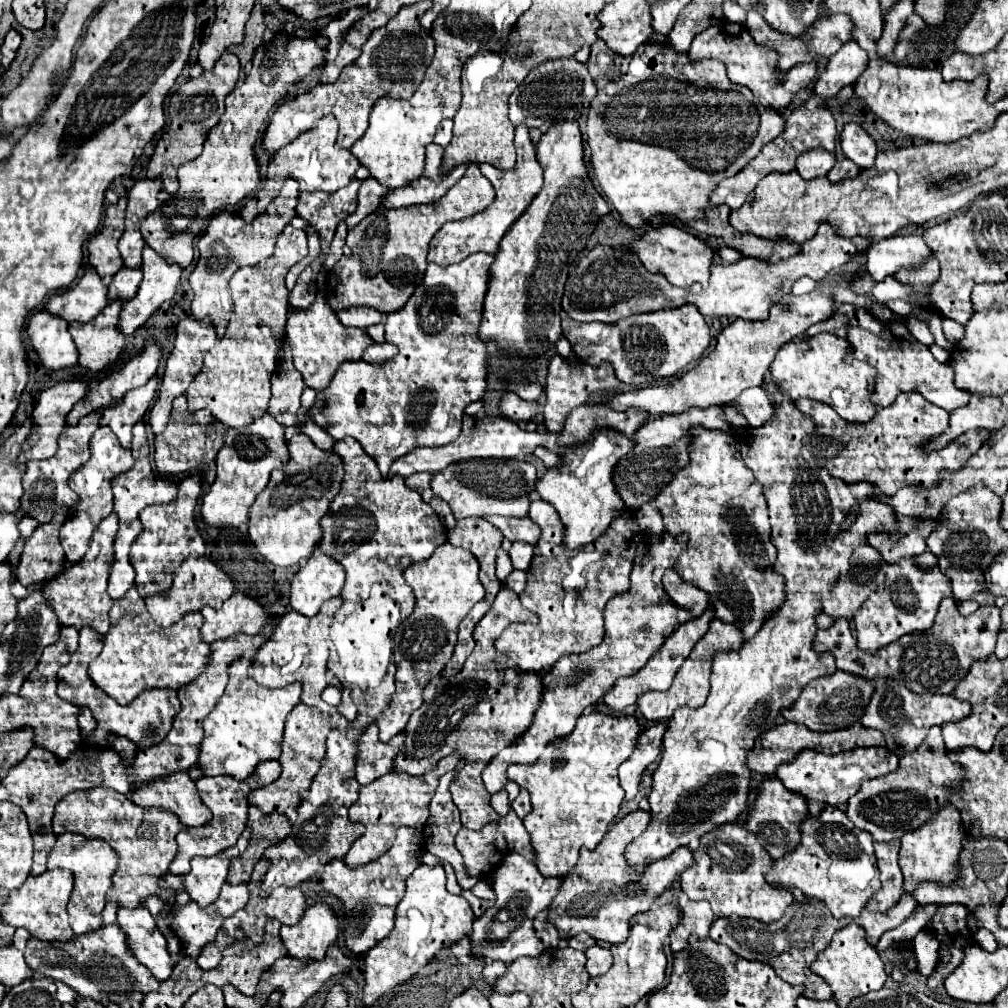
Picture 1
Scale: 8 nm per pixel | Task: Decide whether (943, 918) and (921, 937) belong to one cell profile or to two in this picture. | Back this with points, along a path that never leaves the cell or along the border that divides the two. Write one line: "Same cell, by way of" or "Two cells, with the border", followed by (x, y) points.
Two cells, with the border (924, 930), (928, 930), (928, 932), (931, 932), (939, 940), (938, 965), (936, 966), (936, 968), (934, 968), (933, 974), (930, 977), (924, 978)

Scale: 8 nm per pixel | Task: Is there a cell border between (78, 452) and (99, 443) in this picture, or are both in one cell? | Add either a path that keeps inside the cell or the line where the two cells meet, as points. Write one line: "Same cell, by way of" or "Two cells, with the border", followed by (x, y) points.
Two cells, with the border (72, 507), (78, 505), (79, 496), (77, 492), (72, 490), (69, 481), (74, 472), (90, 459), (89, 441), (94, 432), (99, 428), (99, 425)

